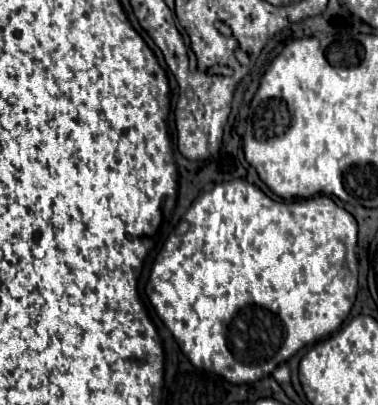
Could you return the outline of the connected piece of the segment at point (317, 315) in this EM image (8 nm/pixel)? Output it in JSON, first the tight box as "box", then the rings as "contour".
{"box":[146,179,358,385],"contour":[[[234,179],[234,181],[220,183],[212,191],[198,197],[192,203],[192,207],[186,211],[184,221],[188,223],[188,231],[184,235],[176,235],[176,233],[170,235],[166,239],[162,251],[156,255],[156,261],[154,261],[152,271],[150,271],[150,279],[146,283],[146,295],[152,303],[152,307],[156,309],[158,317],[170,329],[170,333],[174,335],[176,343],[180,345],[182,353],[190,359],[190,363],[194,367],[216,373],[234,385],[254,383],[254,381],[270,375],[278,365],[286,363],[302,347],[312,345],[312,343],[332,335],[334,331],[338,331],[340,325],[344,323],[344,319],[348,317],[352,303],[356,299],[356,291],[358,291],[358,283],[356,283],[356,275],[358,275],[358,261],[356,261],[358,227],[356,227],[356,219],[348,211],[338,207],[330,197],[322,195],[322,197],[314,197],[314,199],[306,199],[306,201],[298,201],[298,203],[294,203],[294,201],[282,203],[282,201],[274,201],[268,195],[264,195],[256,185],[250,185],[244,179]]]}

